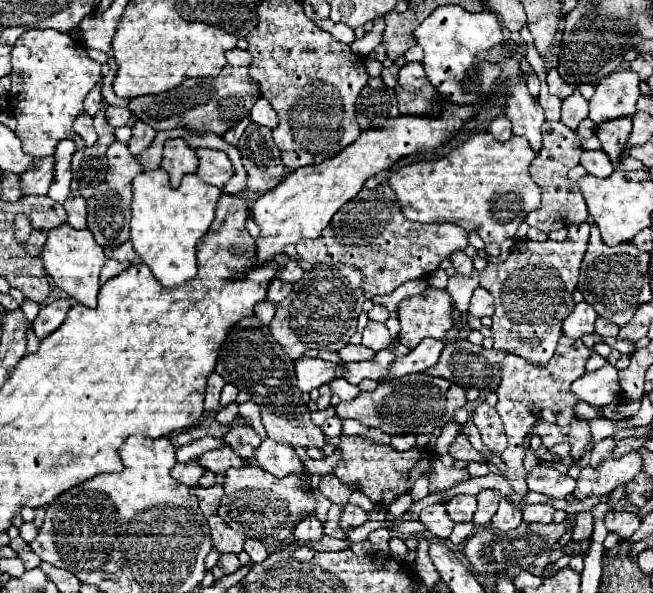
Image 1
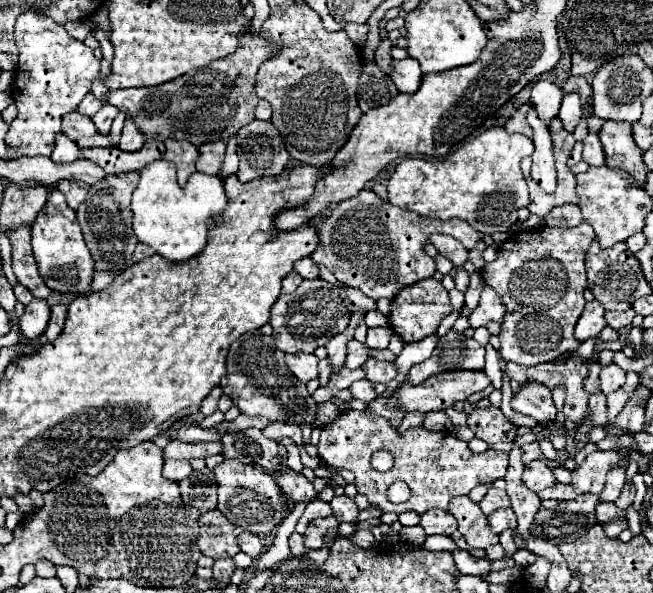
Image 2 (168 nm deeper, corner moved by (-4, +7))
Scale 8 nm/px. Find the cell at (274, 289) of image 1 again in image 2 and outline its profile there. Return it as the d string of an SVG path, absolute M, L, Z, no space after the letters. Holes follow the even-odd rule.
M294 271L288 273L288 275L282 279L282 293L294 293L296 287L300 285L300 281L302 281L300 275L296 275Z

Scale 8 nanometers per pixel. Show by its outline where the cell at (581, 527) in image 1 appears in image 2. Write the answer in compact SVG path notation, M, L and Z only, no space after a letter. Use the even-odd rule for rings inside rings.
M606 501L596 503L596 519L600 523L608 523L608 519L616 519L616 517L624 517L624 511L618 509L616 503L606 503Z

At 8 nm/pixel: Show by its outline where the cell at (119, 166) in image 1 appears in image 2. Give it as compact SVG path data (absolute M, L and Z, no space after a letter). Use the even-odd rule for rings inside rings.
M138 171L106 175L100 183L90 187L88 199L76 211L88 249L94 255L96 269L102 269L102 271L126 269L126 265L132 263L132 253L134 253L138 239L132 231L130 195L136 189L136 183L138 183Z

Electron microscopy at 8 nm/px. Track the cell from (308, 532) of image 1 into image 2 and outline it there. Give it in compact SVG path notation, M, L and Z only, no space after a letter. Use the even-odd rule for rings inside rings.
M310 501L306 511L304 511L304 521L312 521L312 519L318 519L318 517L328 517L332 511L330 511L330 503L326 501Z

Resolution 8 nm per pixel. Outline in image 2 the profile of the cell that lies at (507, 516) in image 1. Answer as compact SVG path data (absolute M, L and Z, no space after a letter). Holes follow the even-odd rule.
M504 507L504 509L498 509L496 513L492 513L488 517L488 523L490 523L492 531L500 535L506 529L516 529L516 515L514 515L512 507Z

